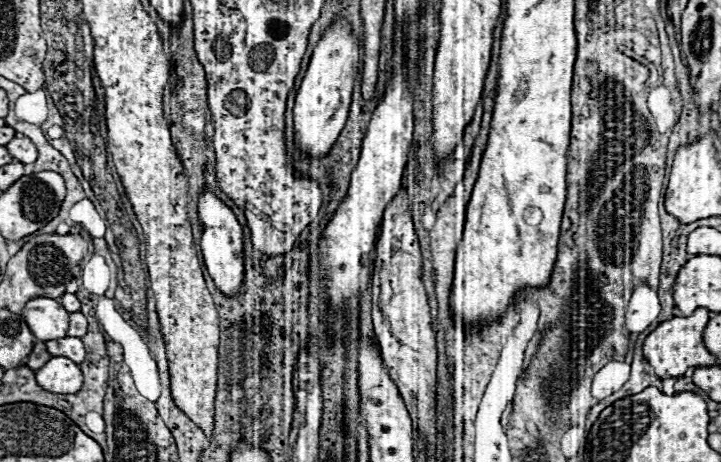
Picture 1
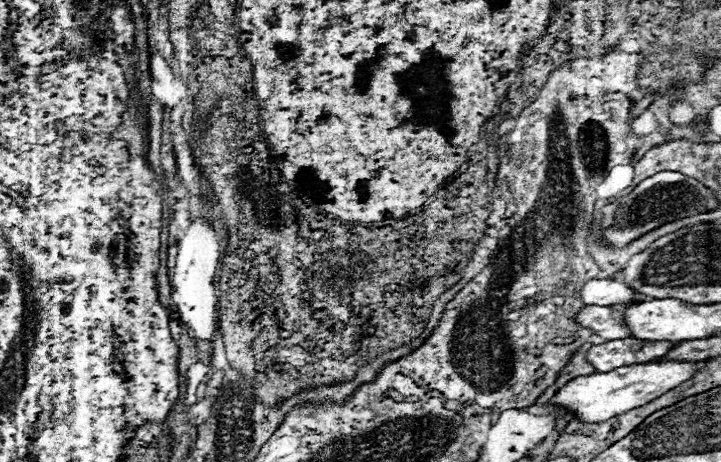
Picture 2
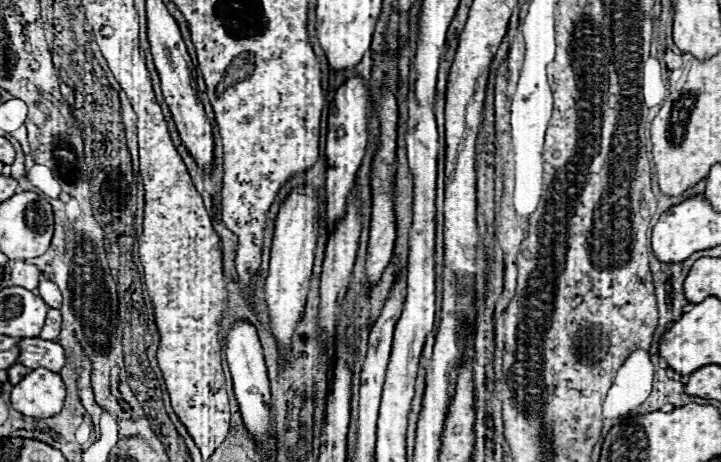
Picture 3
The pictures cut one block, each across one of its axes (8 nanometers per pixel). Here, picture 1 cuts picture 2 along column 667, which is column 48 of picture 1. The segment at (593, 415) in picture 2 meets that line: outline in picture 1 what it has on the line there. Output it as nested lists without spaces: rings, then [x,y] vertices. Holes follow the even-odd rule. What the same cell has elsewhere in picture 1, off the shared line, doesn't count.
[[[56,356],[50,358],[40,370],[36,370],[36,382],[46,392],[72,394],[78,392],[82,386],[82,372],[72,360],[64,356]]]

